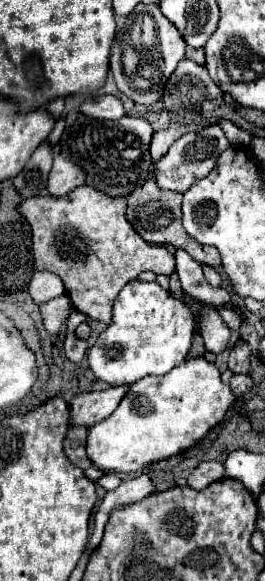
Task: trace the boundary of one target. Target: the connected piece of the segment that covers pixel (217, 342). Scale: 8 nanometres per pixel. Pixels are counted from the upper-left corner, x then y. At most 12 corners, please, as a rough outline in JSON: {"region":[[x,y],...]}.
{"region":[[200,311],[204,347],[222,353],[230,329],[218,311]]}

